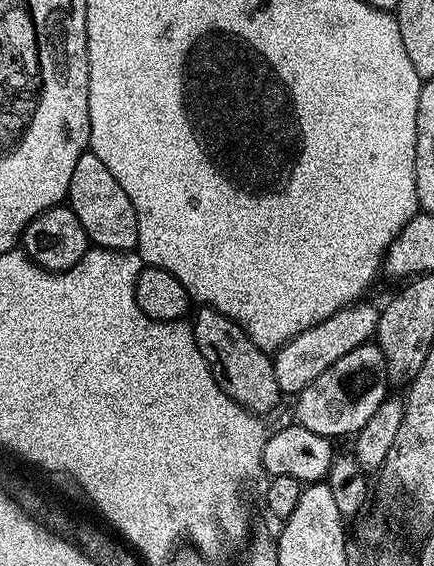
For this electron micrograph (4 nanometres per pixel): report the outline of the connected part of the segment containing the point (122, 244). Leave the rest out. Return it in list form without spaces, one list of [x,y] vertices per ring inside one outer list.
[[[88,151],[77,159],[65,201],[75,212],[77,219],[81,219],[81,227],[85,227],[88,242],[92,246],[120,251],[131,251],[138,246],[139,232],[133,203],[129,203],[129,195],[125,195],[121,183],[113,179],[109,167],[105,167],[105,163],[101,163],[95,153]]]

